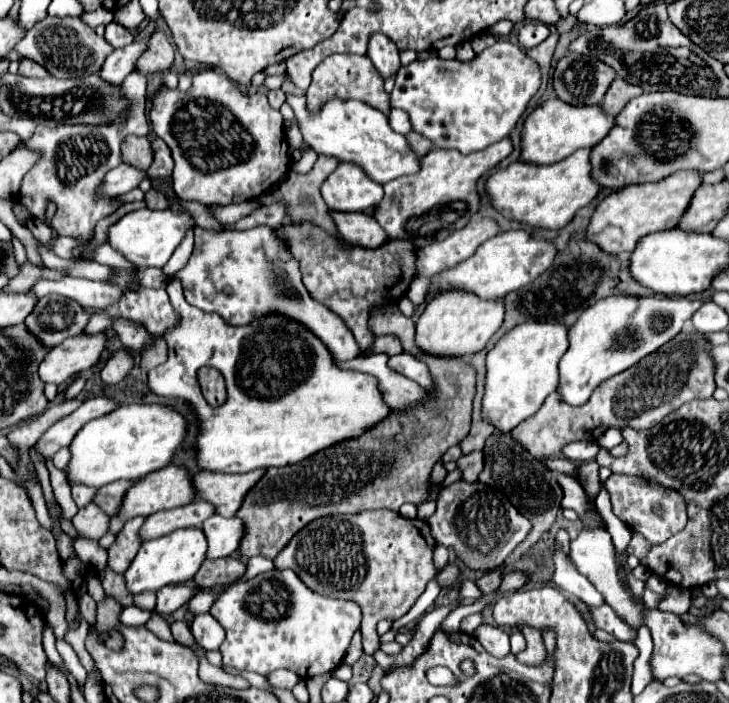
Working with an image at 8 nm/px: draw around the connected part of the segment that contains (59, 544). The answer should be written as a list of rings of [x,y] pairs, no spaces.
[[[61,533],[56,539],[56,547],[62,561],[69,559],[75,554],[73,545],[66,533]]]

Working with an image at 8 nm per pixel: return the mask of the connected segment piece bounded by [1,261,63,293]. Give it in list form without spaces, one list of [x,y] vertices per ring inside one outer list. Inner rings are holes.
[[[29,261],[21,267],[21,271],[1,289],[1,291],[5,291],[5,293],[17,293],[17,291],[27,291],[37,279],[61,279],[63,277],[63,273],[59,273],[59,271],[53,271],[53,269],[47,269],[47,267],[35,267],[35,265],[31,265]]]

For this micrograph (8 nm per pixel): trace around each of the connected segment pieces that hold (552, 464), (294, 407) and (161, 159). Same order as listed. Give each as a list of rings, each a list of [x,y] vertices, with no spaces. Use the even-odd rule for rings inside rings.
[[[559,457],[559,459],[545,459],[543,465],[549,463],[549,469],[557,471],[557,473],[567,473],[567,475],[575,475],[575,463],[565,459],[565,457]]]
[[[169,279],[165,291],[169,293],[175,309],[179,309],[179,313],[183,315],[183,323],[163,335],[169,347],[169,359],[149,371],[147,385],[149,391],[159,397],[181,397],[197,417],[199,429],[195,461],[201,471],[249,473],[255,469],[293,465],[303,461],[311,453],[333,445],[335,441],[343,441],[347,437],[363,433],[363,429],[375,425],[387,415],[389,407],[381,399],[377,381],[371,375],[345,371],[333,365],[327,347],[313,333],[307,333],[303,325],[287,317],[265,317],[263,321],[255,321],[247,327],[233,327],[227,325],[223,317],[205,313],[189,305],[177,279]],[[203,365],[213,365],[215,369],[219,369],[225,375],[225,383],[229,385],[227,403],[217,409],[207,405],[197,383],[197,369]]]
[[[155,137],[151,141],[151,149],[153,149],[153,163],[147,171],[149,177],[171,177],[171,169],[173,169],[173,159],[171,159],[171,151],[167,149],[167,143],[159,137]]]

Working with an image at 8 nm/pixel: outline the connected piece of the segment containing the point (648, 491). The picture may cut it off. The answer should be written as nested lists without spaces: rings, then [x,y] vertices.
[[[615,473],[603,485],[611,495],[613,513],[625,525],[643,533],[653,543],[663,543],[671,535],[679,533],[687,523],[685,501],[673,489],[661,487],[659,483],[651,483],[647,479],[639,479],[639,477],[633,477],[633,475],[615,475]]]

